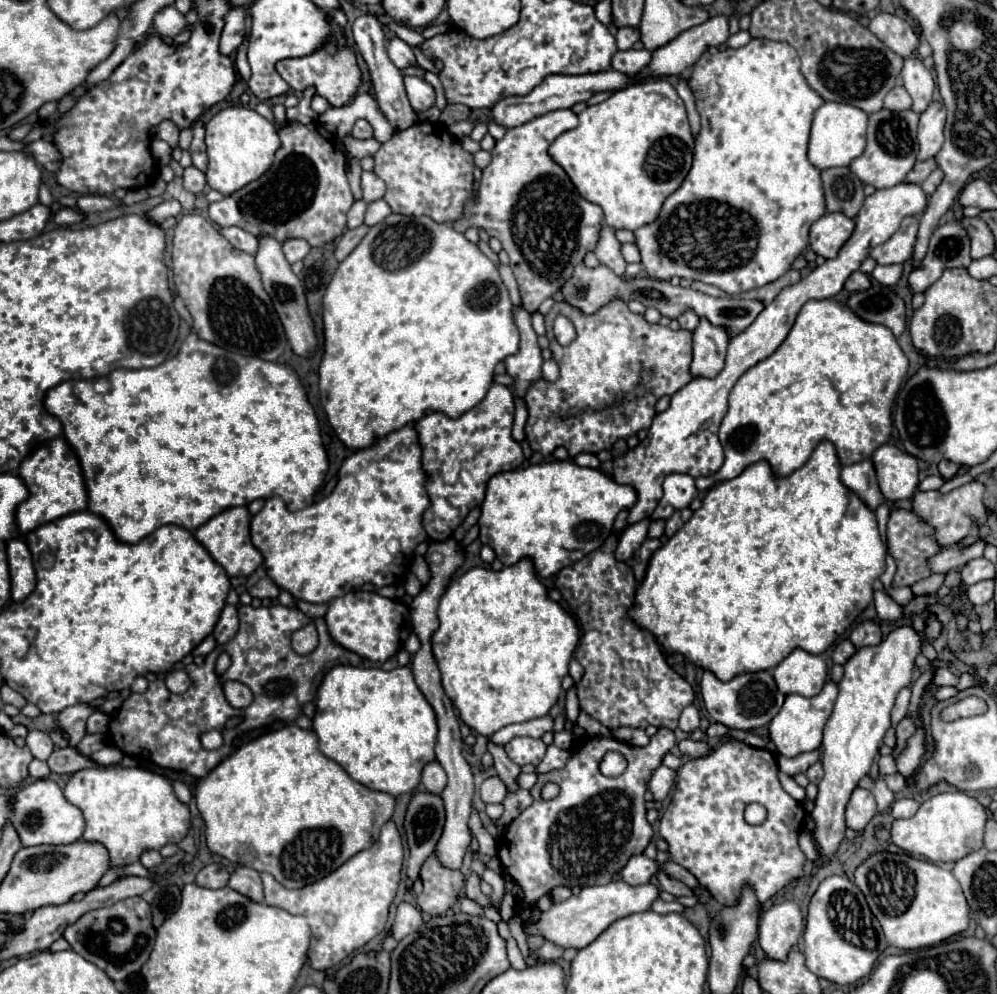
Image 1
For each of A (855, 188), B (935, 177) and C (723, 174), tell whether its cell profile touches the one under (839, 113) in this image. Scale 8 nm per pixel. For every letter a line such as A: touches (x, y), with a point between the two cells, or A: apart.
A: touches (835, 166)
B: apart
C: touches (809, 139)

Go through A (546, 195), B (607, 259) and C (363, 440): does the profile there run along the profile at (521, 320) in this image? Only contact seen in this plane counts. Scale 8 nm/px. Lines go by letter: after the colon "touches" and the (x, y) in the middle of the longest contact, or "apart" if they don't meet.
A: touches (526, 310)
B: apart
C: touches (518, 333)

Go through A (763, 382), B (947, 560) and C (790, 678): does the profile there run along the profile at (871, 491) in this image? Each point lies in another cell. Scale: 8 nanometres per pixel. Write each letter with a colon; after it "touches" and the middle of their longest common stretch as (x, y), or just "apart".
A: touches (856, 462)
B: apart
C: apart

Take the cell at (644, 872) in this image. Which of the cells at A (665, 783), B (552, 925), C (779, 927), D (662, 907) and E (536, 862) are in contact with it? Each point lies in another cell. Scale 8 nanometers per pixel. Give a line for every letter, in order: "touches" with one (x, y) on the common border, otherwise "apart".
A: apart
B: touches (630, 884)
C: apart
D: apart
E: touches (627, 861)

